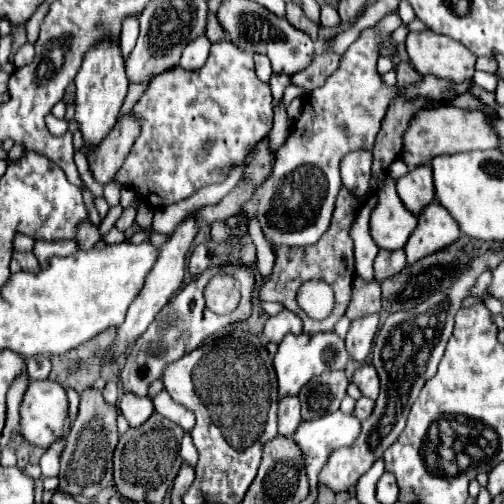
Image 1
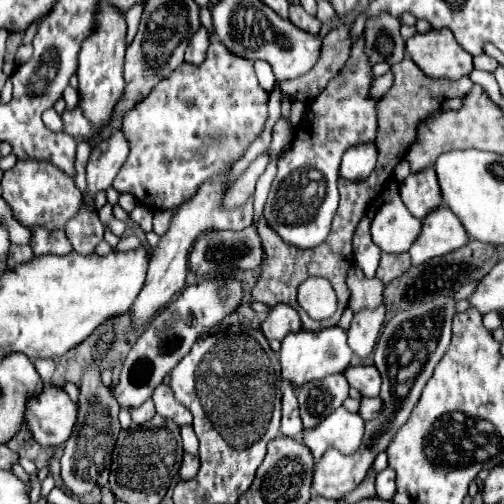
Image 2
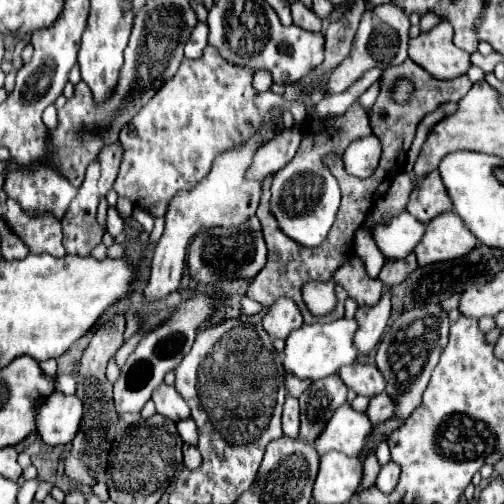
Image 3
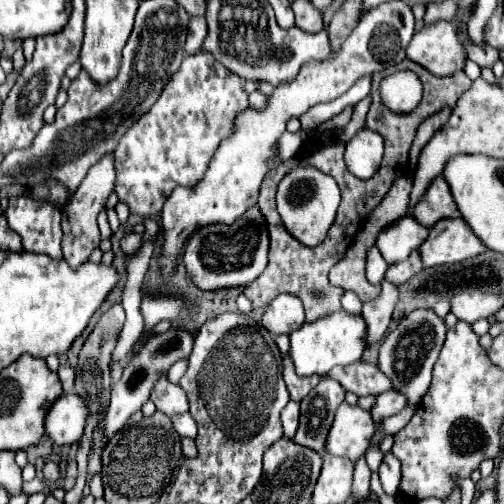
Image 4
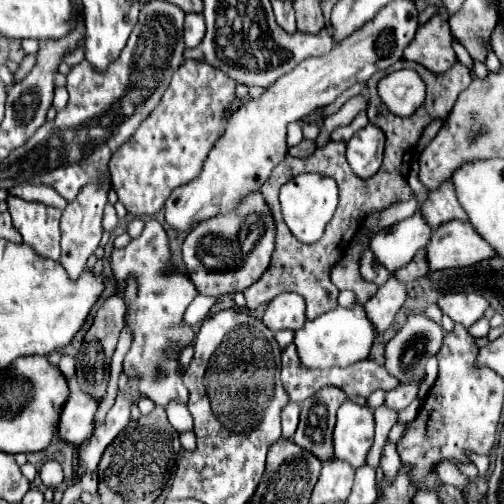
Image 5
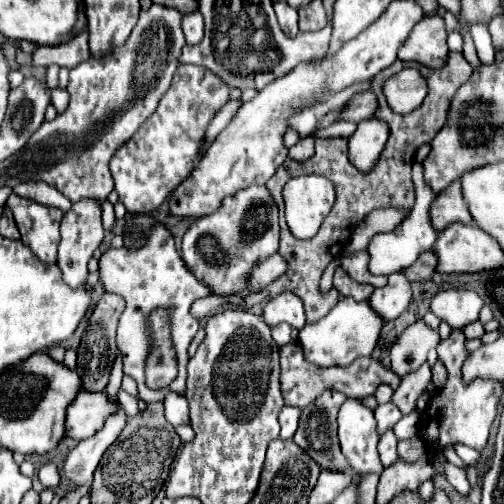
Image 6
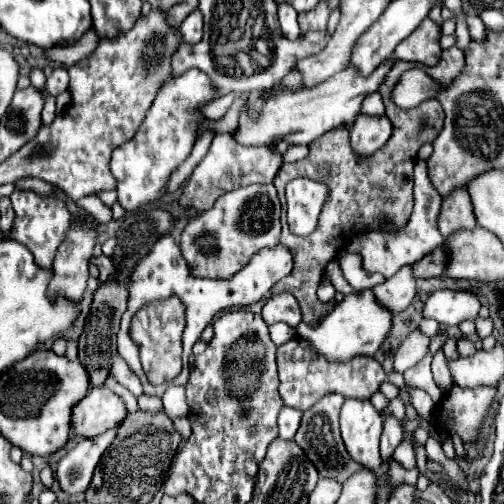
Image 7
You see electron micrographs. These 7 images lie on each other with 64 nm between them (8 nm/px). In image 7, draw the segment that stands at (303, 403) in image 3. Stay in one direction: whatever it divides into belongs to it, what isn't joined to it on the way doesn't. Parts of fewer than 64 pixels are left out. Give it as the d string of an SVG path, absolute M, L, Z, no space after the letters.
M340 394L324 396L314 408L310 408L302 414L302 424L300 424L300 430L296 432L296 438L294 438L296 444L306 452L310 462L316 466L320 478L332 478L340 484L344 480L348 480L348 476L352 476L354 472L364 468L362 464L352 460L352 456L348 454L348 450L342 442L340 426L338 426L338 414L340 414L342 404L344 404L344 396L340 396Z

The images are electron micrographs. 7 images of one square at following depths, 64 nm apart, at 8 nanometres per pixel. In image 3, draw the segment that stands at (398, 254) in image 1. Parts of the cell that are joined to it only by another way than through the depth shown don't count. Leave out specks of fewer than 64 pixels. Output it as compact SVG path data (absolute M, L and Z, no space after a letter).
M410 254L404 260L386 260L386 264L384 264L382 272L380 272L380 280L386 286L396 286L396 284L404 282L416 268L418 268L416 254Z

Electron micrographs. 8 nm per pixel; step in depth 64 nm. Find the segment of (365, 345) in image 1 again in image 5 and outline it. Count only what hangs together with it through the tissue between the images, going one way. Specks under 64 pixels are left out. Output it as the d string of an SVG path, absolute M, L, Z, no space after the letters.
M390 276L390 280L378 288L376 296L372 296L364 304L364 308L368 312L368 318L372 318L376 330L382 332L394 322L394 316L404 306L404 302L406 302L406 286L394 276Z

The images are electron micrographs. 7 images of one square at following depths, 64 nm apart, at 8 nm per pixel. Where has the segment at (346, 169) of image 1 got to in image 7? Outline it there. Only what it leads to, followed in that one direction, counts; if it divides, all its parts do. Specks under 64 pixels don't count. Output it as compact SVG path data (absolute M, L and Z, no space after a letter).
M358 114L354 124L350 126L350 140L352 148L360 156L368 156L380 150L392 134L392 122L388 116L370 116Z

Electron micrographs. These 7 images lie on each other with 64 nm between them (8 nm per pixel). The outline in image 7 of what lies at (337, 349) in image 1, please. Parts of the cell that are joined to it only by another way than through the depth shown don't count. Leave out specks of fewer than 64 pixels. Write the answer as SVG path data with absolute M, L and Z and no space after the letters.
M362 290L360 294L348 294L318 326L308 326L300 322L296 328L297 336L308 340L312 348L332 360L350 360L350 356L374 356L380 344L392 330L392 312L376 302L372 290Z

